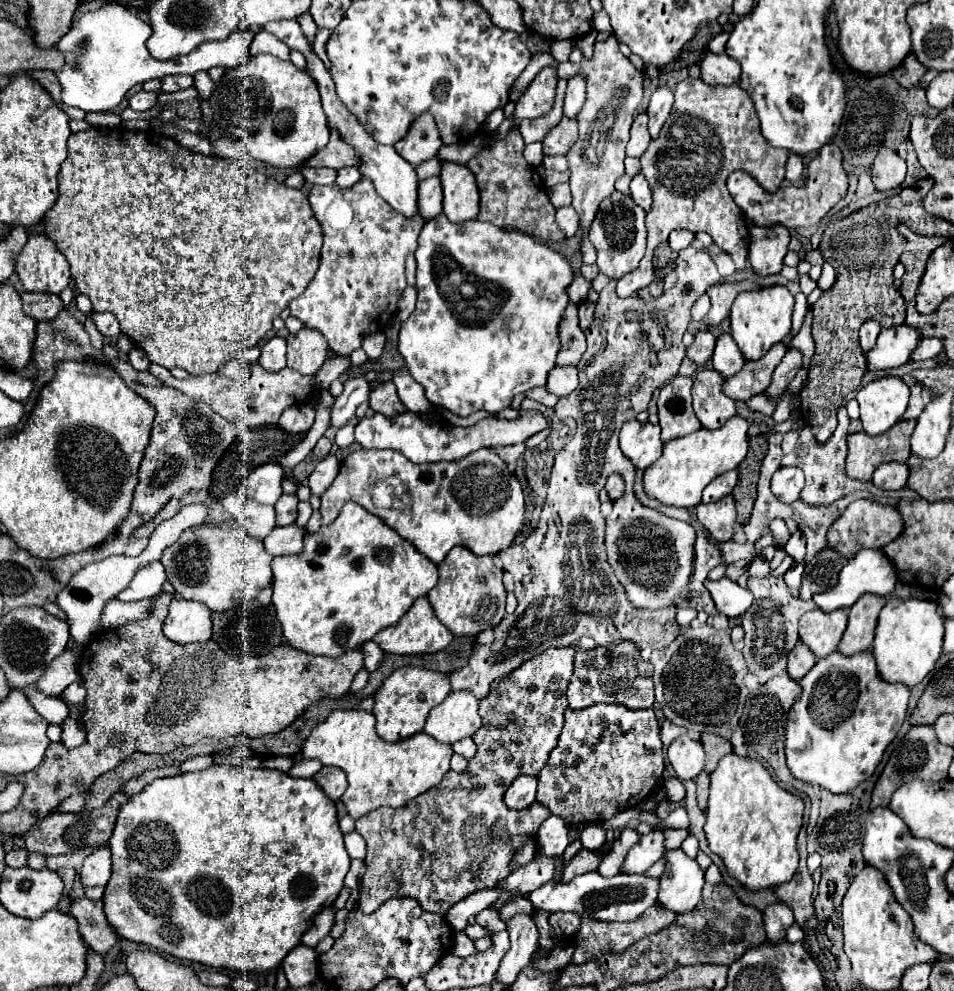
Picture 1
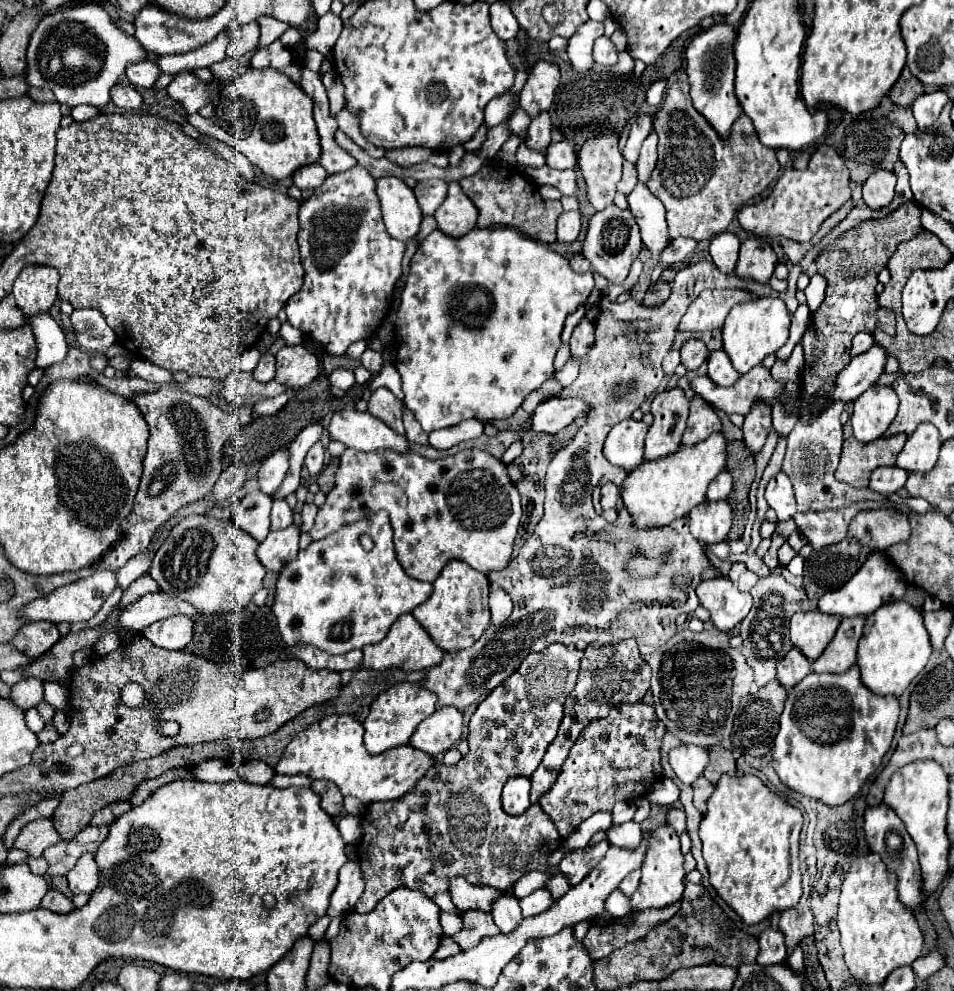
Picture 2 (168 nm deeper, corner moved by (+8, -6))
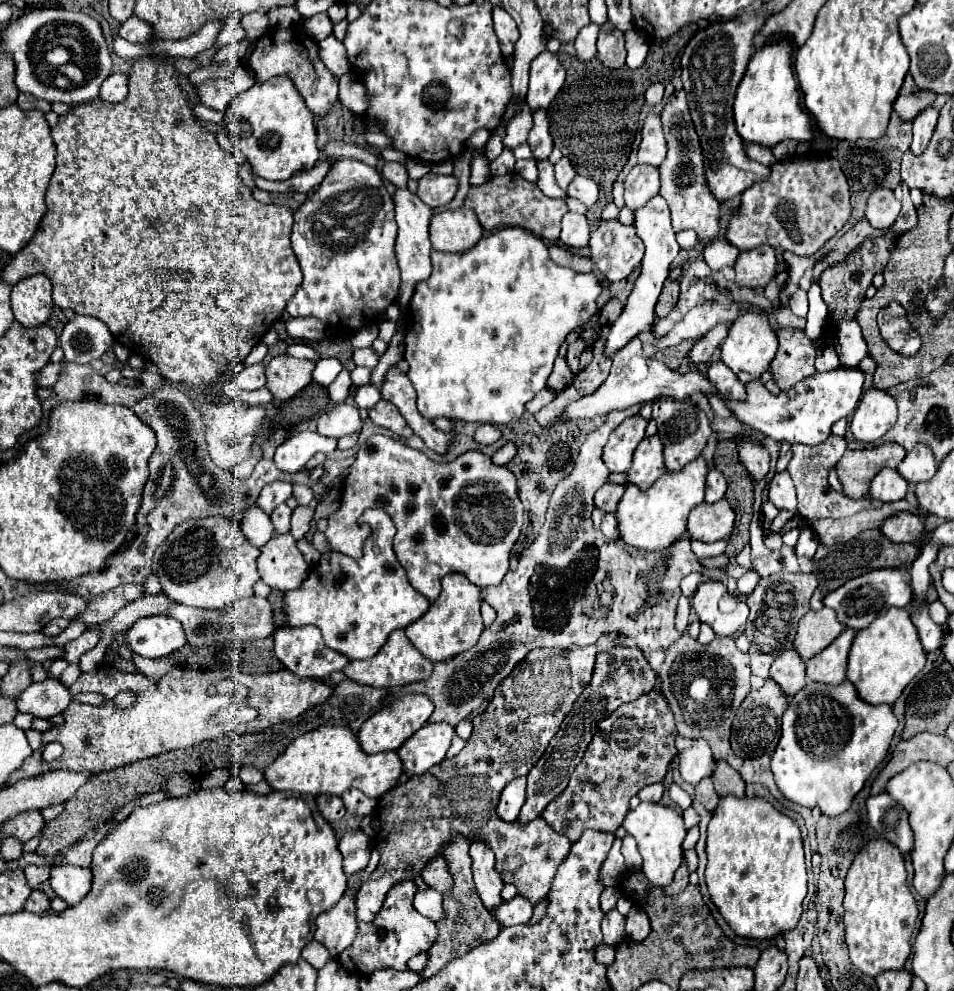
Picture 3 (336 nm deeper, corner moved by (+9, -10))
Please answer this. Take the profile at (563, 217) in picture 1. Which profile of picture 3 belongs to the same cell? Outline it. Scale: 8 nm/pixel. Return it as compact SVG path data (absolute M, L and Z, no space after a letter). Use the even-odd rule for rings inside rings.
M566 212L562 218L562 232L560 240L570 248L584 248L590 238L590 228L586 222L586 216Z

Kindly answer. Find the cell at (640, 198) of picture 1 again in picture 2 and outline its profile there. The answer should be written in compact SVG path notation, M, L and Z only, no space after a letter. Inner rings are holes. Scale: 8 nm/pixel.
M635 186L627 200L633 218L641 228L643 244L653 254L661 254L671 240L665 220L665 206L661 204L661 200L657 200L657 196L649 192L647 186Z

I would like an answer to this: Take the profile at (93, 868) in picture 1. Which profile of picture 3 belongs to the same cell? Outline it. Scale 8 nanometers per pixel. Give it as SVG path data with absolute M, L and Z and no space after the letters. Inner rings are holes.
M52 866L50 886L54 888L56 896L74 906L90 892L92 872L90 868L80 868L80 866Z

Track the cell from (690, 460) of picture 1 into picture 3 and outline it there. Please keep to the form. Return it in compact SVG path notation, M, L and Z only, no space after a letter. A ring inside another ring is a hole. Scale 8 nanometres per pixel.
M698 456L688 466L684 466L684 470L662 474L648 490L626 484L626 492L616 510L618 530L624 544L628 548L638 548L648 552L666 550L668 546L672 546L686 530L686 520L690 510L700 502L704 502L704 484L708 470L710 468L704 456Z

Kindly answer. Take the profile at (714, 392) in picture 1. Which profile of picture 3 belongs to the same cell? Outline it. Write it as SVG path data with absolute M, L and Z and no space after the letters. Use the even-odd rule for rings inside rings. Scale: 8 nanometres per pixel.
M658 400L654 404L654 412L652 418L658 424L658 432L662 434L662 442L664 442L664 458L666 458L666 468L668 470L680 470L684 468L690 460L694 460L706 446L706 440L710 438L712 430L710 430L710 422L708 416L690 400Z

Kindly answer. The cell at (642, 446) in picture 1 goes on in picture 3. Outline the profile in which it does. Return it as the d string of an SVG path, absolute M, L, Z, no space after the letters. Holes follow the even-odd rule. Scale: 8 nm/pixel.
M640 416L626 418L612 434L608 444L604 446L602 460L608 466L610 472L628 472L628 466L632 464L632 454L640 440L644 438L646 420Z

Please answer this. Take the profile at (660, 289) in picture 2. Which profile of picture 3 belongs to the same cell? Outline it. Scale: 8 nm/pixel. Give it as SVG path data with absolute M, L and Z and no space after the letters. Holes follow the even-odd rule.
M668 280L668 282L664 282L664 290L662 290L658 304L656 304L656 316L658 318L666 316L674 308L676 302L678 302L678 282Z

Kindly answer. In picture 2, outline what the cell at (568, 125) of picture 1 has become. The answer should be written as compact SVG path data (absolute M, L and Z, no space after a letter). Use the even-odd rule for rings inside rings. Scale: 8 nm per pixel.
M561 140L557 144L549 144L549 150L545 152L547 156L547 166L557 168L557 170L567 170L575 168L575 152L571 142Z

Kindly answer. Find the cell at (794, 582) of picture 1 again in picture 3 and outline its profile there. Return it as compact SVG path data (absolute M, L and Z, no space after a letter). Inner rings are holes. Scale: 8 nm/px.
M806 526L804 532L800 532L800 538L798 538L798 544L796 544L794 550L796 550L798 558L812 558L816 548L818 548L818 540L812 534L812 530Z

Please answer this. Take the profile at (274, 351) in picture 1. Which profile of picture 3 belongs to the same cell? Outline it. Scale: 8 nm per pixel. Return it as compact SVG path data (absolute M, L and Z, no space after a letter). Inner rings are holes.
M254 364L254 366L246 366L236 378L234 382L242 388L242 390L258 390L266 384L266 374L264 374L264 364Z

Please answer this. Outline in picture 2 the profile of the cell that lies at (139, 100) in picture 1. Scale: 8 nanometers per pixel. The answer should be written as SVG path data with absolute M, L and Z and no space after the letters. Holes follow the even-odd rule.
M115 84L111 88L111 102L115 106L119 106L121 110L131 112L131 110L139 110L143 98L133 86L129 86L129 84Z

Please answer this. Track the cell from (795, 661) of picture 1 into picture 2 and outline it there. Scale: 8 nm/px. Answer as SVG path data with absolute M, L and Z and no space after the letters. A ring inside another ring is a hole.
M791 648L787 656L777 662L777 680L787 692L791 692L795 684L801 682L809 672L811 672L809 660L797 648Z

